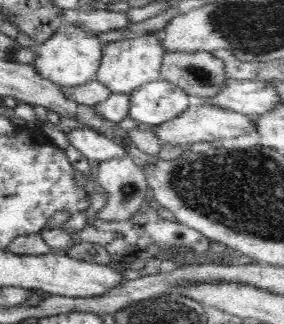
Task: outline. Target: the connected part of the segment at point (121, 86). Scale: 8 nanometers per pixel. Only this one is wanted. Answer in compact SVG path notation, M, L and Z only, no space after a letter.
M148 33L133 39L125 38L109 42L103 48L103 57L97 69L96 79L105 84L113 94L132 94L141 85L161 80L161 65L166 52L161 37L157 37L156 34Z

